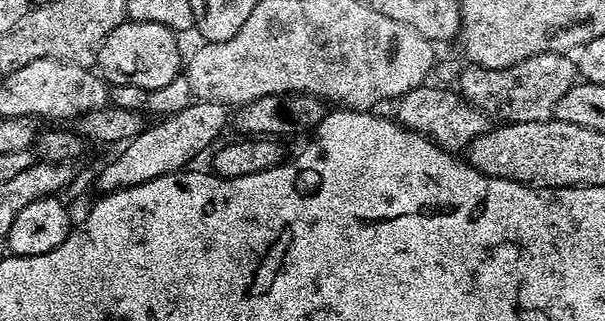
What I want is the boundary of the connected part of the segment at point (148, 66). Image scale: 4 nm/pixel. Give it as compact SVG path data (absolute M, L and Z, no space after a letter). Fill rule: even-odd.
M127 20L121 22L104 40L104 44L98 50L96 70L107 83L119 86L120 84L136 84L136 88L144 88L146 91L164 88L164 84L172 84L174 78L179 77L184 66L184 54L178 51L178 42L175 31L151 22L136 22Z

